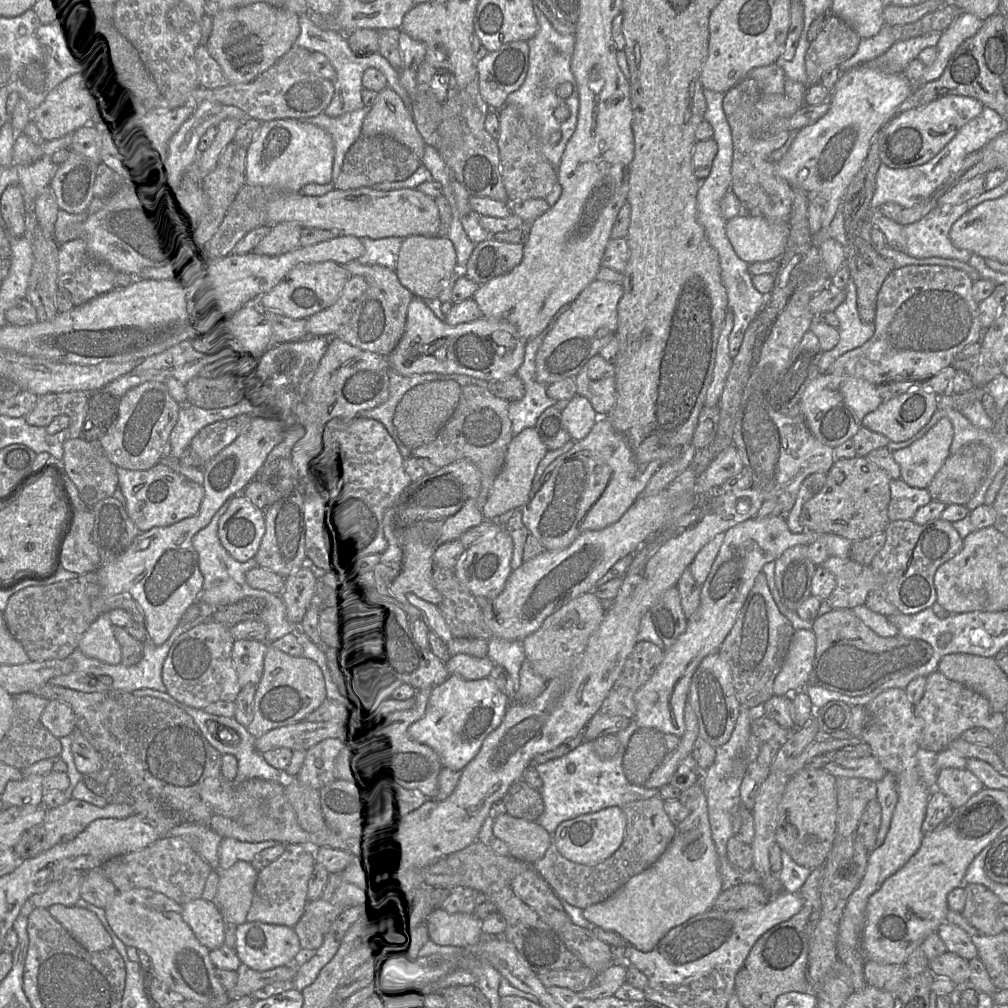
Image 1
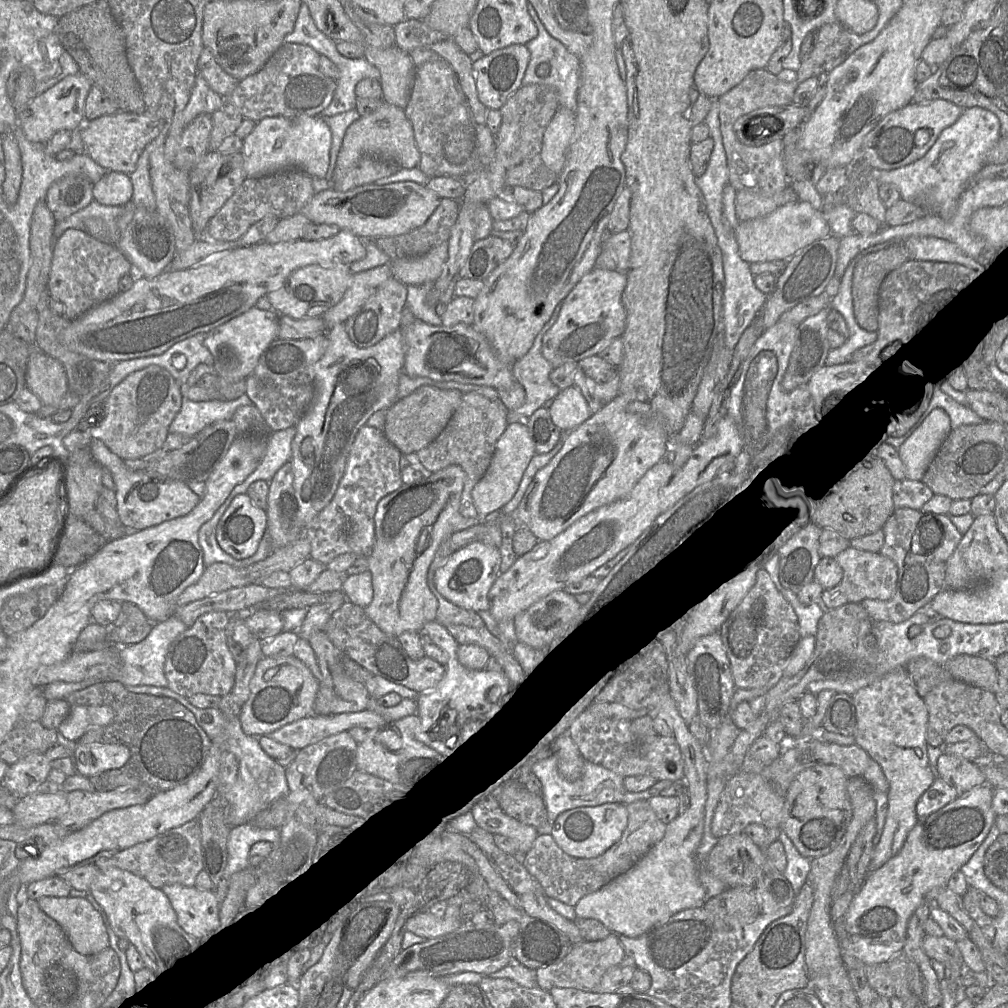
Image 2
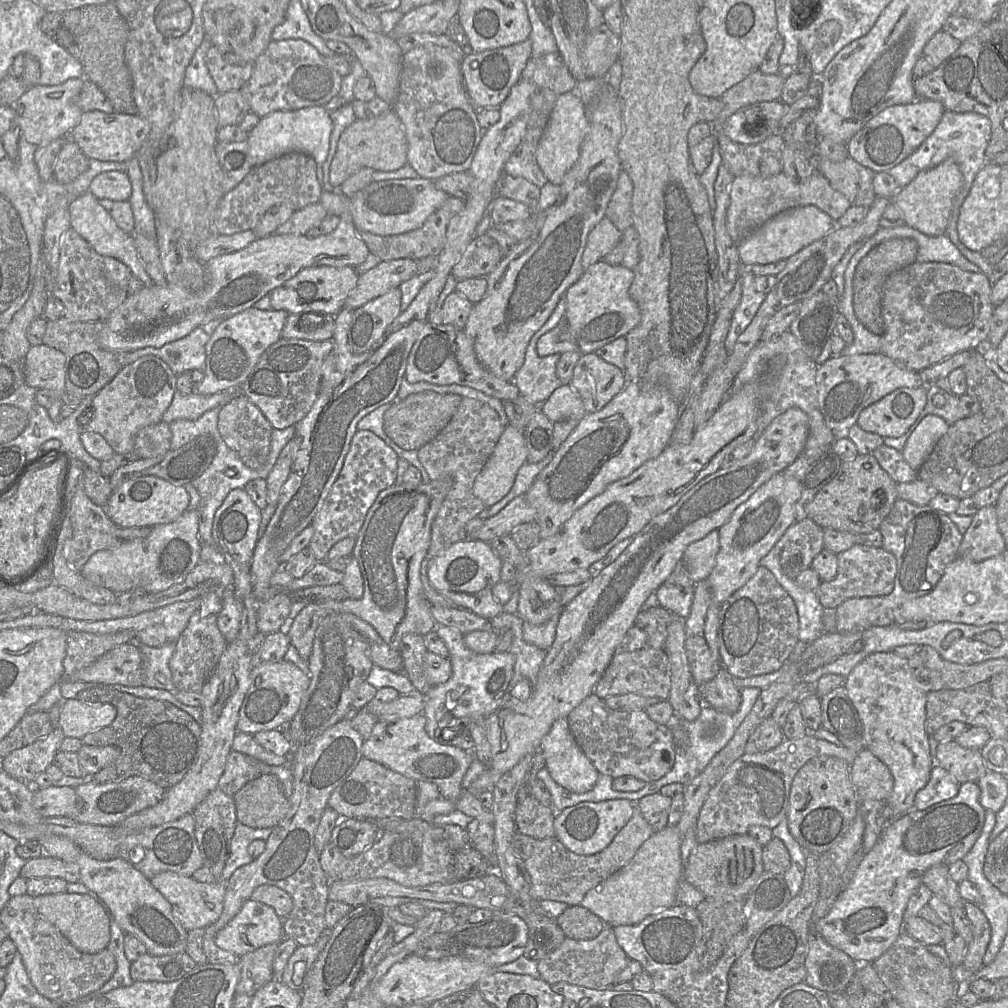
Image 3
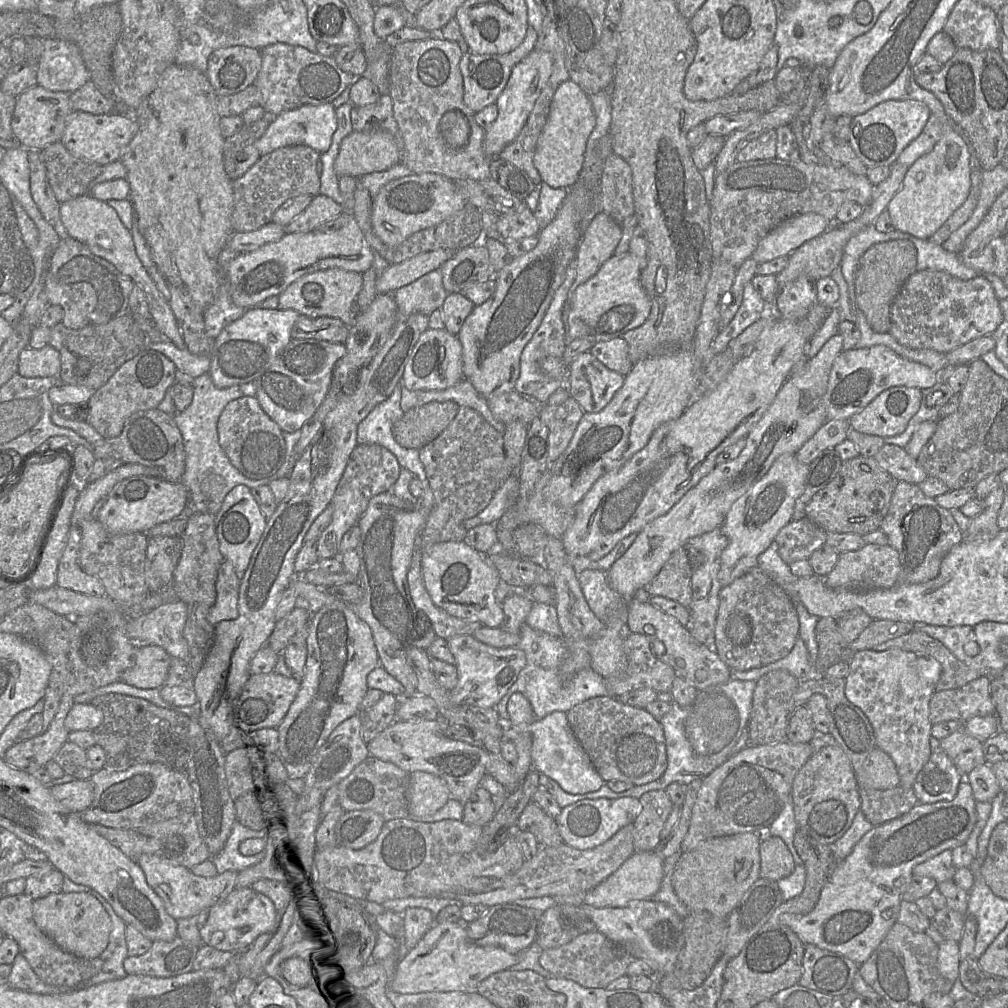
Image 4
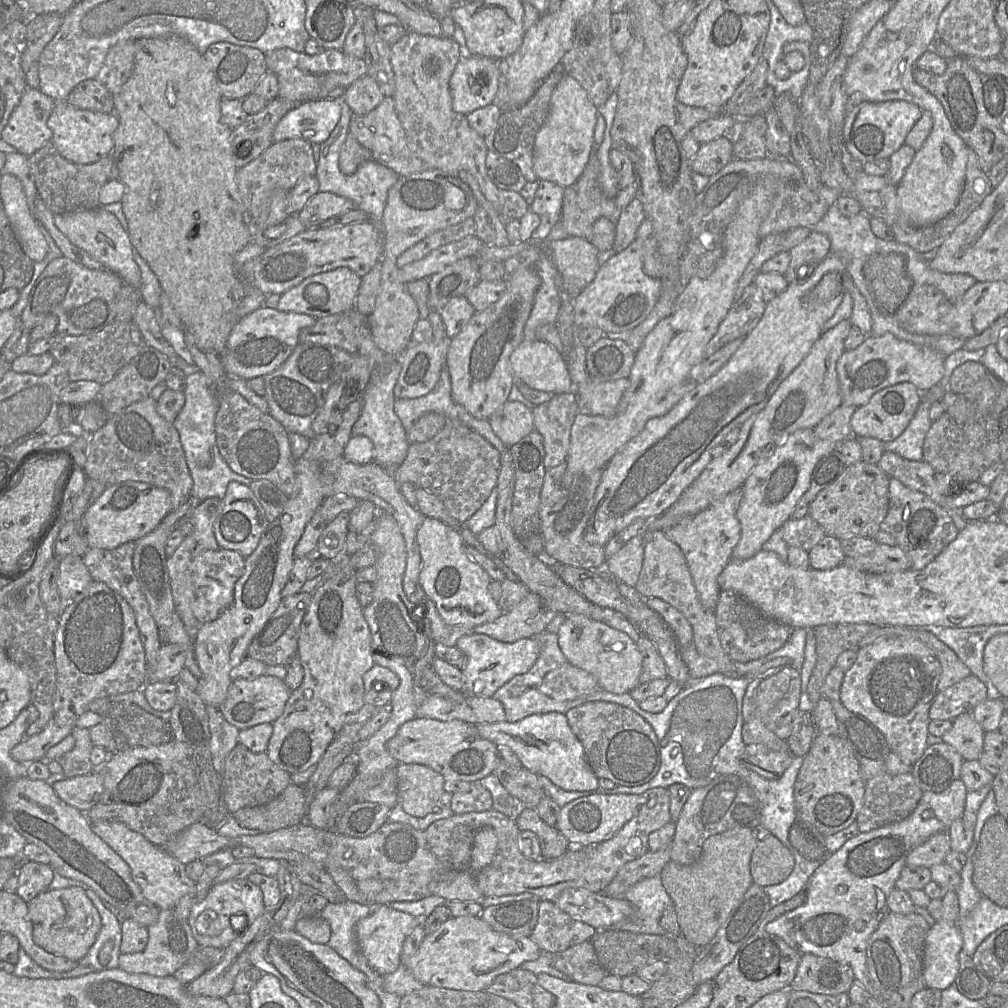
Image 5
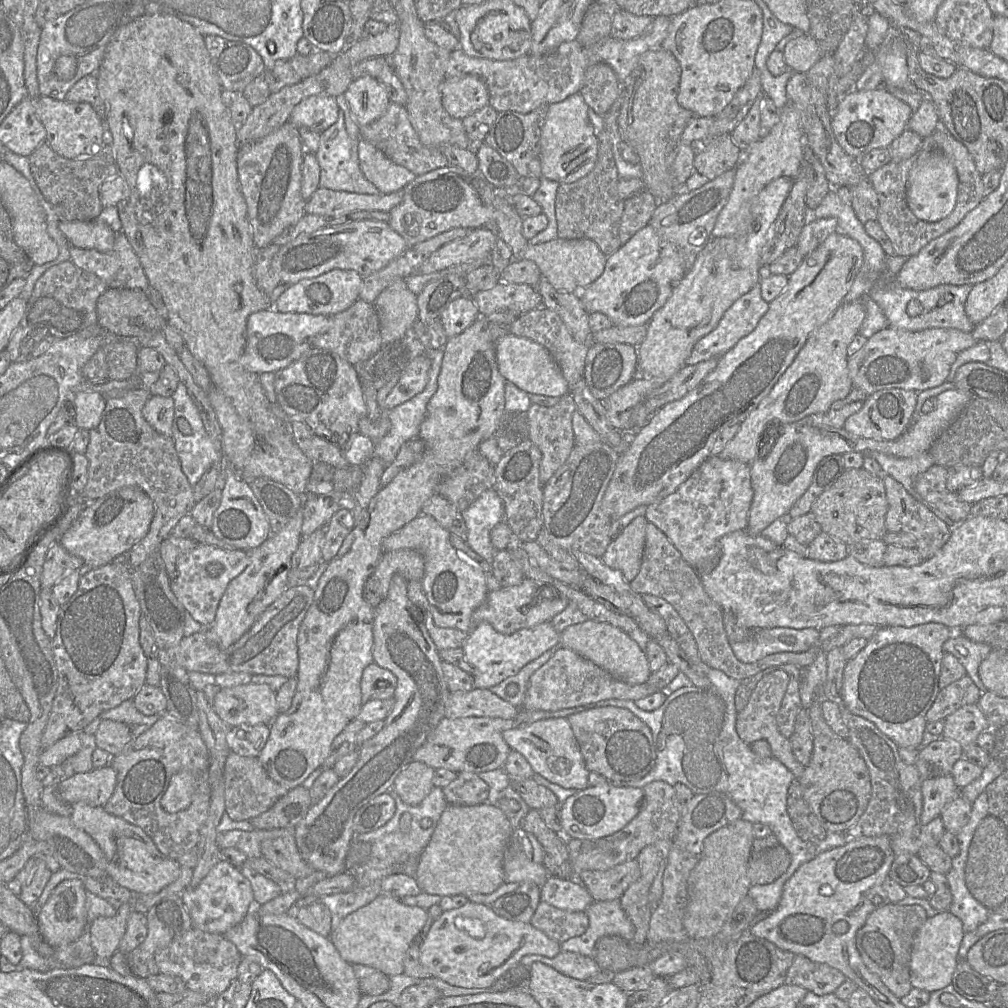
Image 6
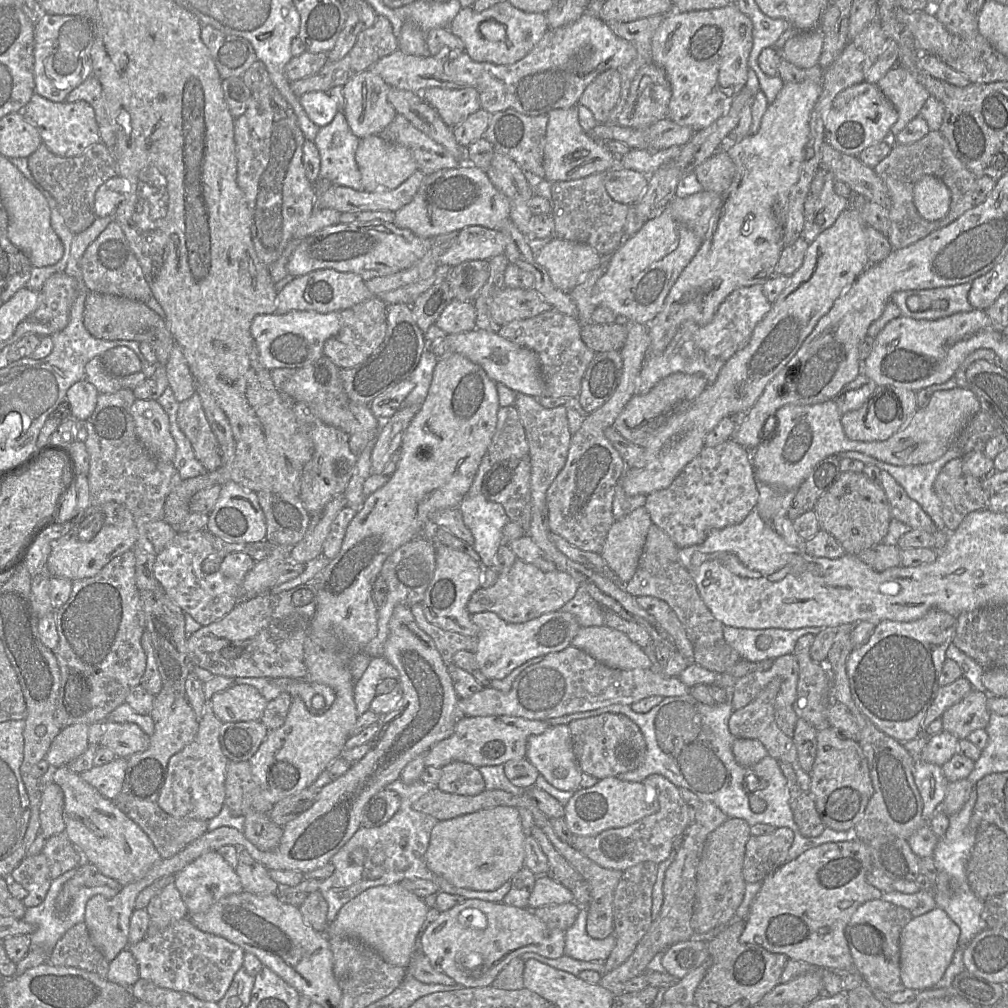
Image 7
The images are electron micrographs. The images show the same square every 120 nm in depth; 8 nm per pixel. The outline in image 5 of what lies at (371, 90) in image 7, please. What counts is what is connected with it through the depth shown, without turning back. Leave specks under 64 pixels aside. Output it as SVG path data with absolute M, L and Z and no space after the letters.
M369 75L362 76L345 89L343 100L357 115L366 115L375 109L385 95Z

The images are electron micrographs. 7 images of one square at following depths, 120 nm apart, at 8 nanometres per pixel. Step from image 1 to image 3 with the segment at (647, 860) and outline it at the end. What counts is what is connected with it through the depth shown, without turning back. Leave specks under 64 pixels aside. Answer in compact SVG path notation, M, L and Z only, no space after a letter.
M637 803L630 821L601 852L579 855L567 849L556 837L536 840L533 852L524 861L531 877L530 895L537 901L552 900L578 905L586 893L628 864L643 843L655 833Z

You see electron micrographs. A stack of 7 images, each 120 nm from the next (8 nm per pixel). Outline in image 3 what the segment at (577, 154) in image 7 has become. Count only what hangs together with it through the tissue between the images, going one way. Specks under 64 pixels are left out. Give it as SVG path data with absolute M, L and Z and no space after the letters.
M573 91L561 94L554 104L536 150L537 163L550 183L561 185L564 176L580 155L587 128L588 111L580 97Z

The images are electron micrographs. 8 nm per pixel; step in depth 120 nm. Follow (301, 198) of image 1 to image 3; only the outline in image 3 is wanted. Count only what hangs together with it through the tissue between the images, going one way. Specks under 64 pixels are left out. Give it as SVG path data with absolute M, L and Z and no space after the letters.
M417 177L413 179L373 181L352 196L345 196L339 190L332 192L322 190L319 202L328 214L340 217L343 212L349 212L358 231L390 236L420 228L448 197L449 195L446 192L435 186L434 181Z

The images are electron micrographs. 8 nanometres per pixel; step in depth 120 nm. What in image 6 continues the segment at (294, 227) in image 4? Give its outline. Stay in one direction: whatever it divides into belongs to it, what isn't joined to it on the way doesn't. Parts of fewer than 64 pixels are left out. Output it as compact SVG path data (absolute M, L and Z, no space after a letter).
M318 187L306 202L306 214L327 219L348 216L356 211L390 212L403 199L403 190L388 194L357 194Z

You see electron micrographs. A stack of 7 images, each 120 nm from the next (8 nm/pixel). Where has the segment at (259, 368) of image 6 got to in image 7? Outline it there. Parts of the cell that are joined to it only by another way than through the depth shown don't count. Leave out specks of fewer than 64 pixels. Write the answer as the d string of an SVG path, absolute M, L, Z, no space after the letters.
M290 311L287 314L260 314L254 317L251 334L255 339L261 364L268 370L300 369L324 356L326 340L340 331L340 313L322 314L314 311Z

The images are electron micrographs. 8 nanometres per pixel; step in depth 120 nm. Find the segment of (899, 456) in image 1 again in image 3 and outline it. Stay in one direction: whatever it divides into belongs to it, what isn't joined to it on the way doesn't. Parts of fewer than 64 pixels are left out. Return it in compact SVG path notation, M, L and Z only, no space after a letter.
M929 414L920 421L901 450L903 458L913 470L920 469L948 428L947 422L934 414Z

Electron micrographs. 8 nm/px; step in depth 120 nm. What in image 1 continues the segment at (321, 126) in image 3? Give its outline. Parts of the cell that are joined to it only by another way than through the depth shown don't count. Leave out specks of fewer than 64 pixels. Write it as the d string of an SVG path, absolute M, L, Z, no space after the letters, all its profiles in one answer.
M296 119L262 122L246 148L245 184L287 193L299 192L307 184L329 184L333 155L330 135L314 124Z

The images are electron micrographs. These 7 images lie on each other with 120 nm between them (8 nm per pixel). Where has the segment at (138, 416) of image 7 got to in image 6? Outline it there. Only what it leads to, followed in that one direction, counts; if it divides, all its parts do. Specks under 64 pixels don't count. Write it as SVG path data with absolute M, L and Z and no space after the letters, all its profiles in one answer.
M150 396L142 409L142 415L156 432L172 438L174 400L171 396Z

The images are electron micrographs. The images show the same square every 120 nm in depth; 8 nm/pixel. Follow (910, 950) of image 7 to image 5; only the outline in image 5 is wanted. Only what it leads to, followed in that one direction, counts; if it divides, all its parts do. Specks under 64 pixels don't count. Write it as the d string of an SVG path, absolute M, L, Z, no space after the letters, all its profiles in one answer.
M936 922L930 927L923 958L926 987L942 991L954 983L962 947L963 936L957 923Z

